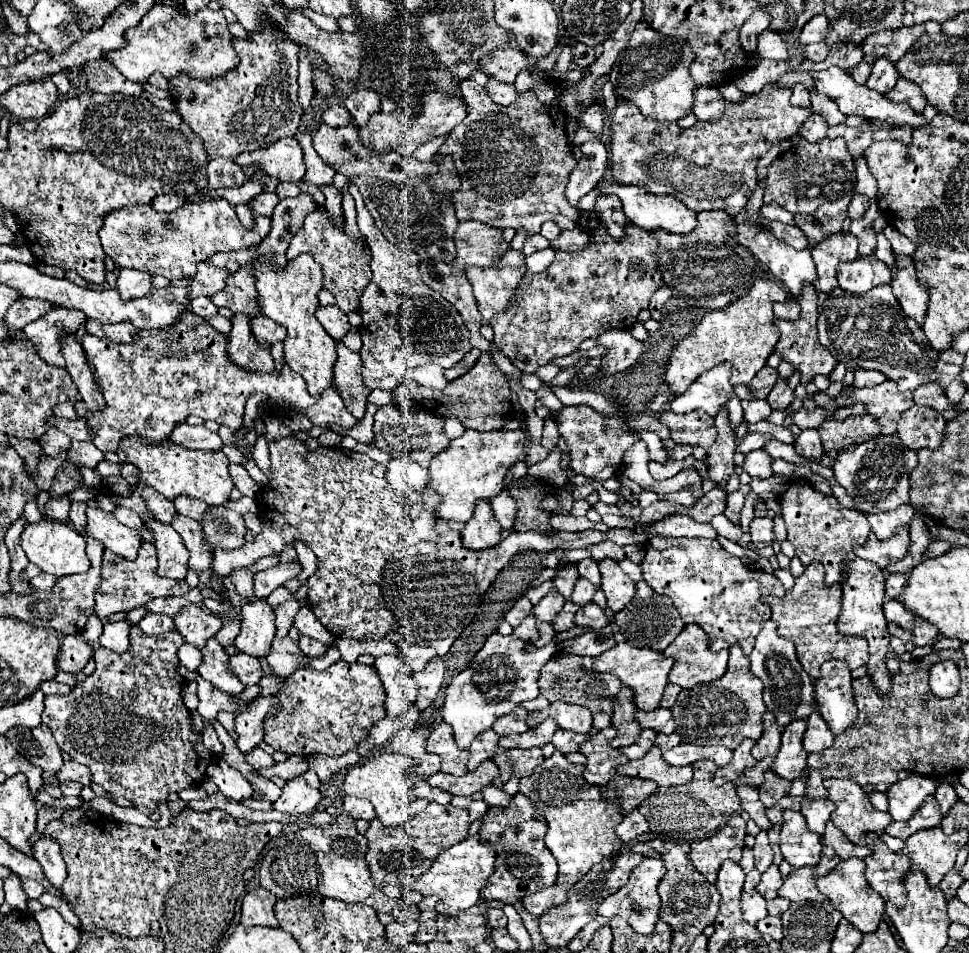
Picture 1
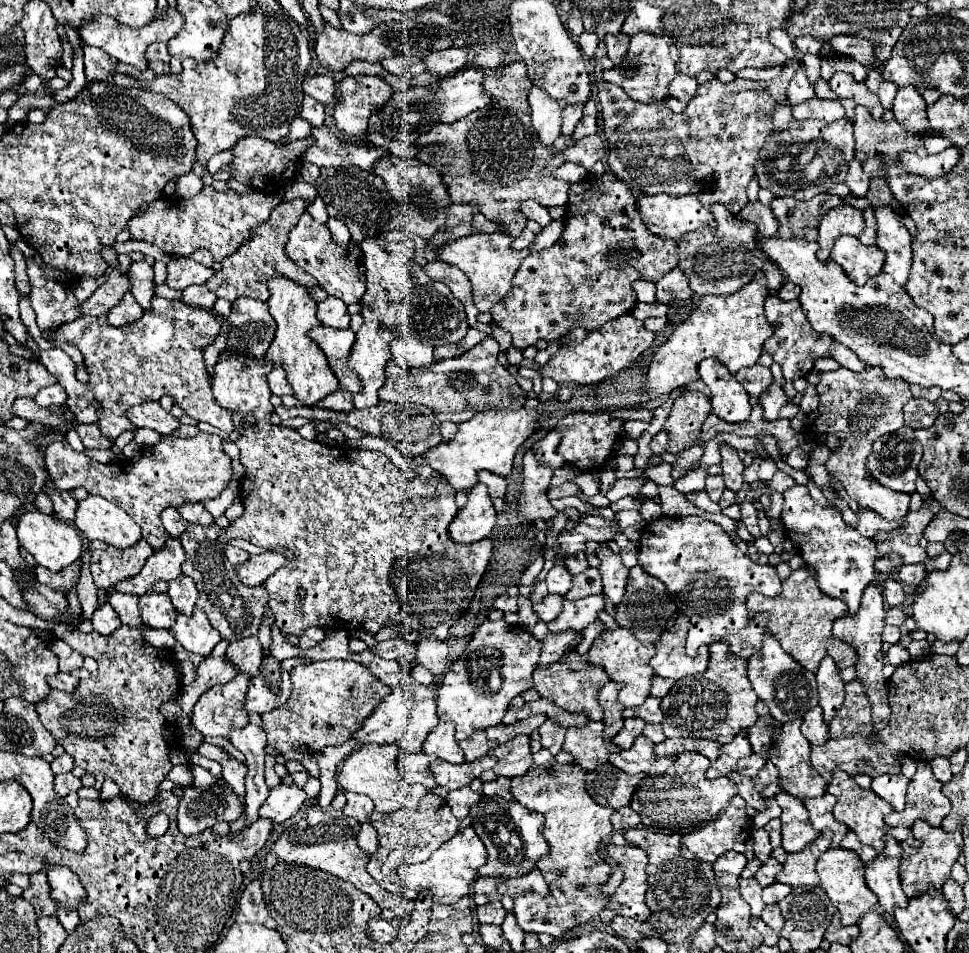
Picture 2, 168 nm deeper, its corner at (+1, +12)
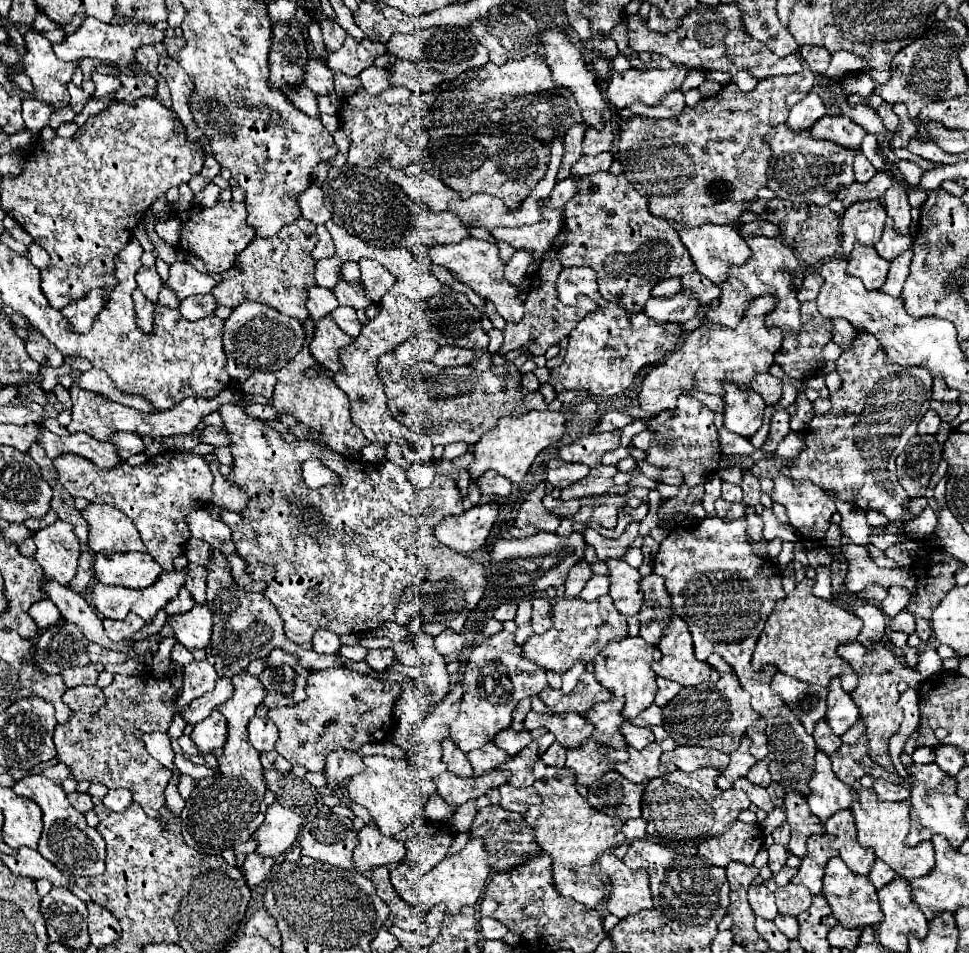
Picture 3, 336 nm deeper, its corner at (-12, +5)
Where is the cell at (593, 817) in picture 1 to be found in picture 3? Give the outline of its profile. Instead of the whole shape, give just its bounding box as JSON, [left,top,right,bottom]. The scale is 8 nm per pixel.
[526,761,624,909]

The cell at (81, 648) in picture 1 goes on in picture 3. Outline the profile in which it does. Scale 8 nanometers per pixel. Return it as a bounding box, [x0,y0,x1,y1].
[60,663,98,687]

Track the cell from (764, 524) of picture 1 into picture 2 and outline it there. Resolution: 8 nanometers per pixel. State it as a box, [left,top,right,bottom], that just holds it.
[739,500,761,538]

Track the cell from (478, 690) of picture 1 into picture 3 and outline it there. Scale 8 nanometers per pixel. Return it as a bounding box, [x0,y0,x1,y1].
[448,631,546,753]

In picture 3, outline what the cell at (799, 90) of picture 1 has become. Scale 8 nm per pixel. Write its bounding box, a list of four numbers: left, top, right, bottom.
[788,93,828,131]

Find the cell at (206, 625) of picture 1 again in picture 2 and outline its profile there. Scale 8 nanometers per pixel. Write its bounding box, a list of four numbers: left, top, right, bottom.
[169,574,197,616]

